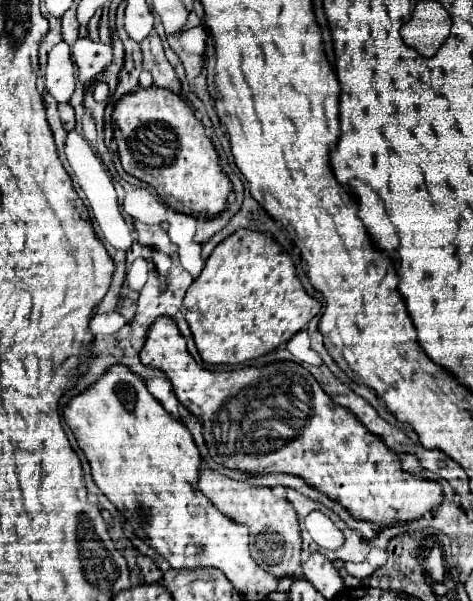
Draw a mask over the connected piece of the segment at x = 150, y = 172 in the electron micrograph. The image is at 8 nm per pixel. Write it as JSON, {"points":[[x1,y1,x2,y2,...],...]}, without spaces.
{"points":[[149,87,149,89,139,89,135,93,123,95,117,101,117,107,113,109,113,119,115,117,117,117,119,137,121,137,117,153,123,169,133,177,155,187,155,191,159,193,161,201,167,207,193,217,213,217,225,209,227,195,231,193,231,181,221,171,217,151,213,149,211,139,205,135,201,121,195,119,191,105,187,105,179,95,167,89]]}

